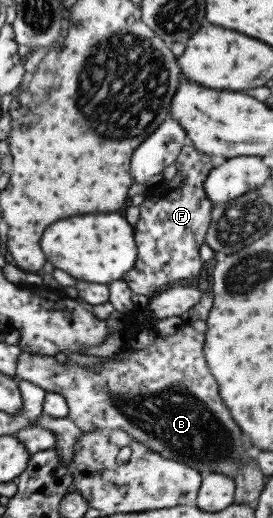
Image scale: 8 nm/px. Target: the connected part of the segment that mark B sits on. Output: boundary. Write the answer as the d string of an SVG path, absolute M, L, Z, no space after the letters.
M181 325L172 336L156 333L150 346L142 349L125 347L118 351L112 360L101 361L89 369L65 361L58 364L54 356L20 352L16 356L16 378L28 381L36 387L60 395L66 403L68 418L80 429L90 431L124 431L132 440L140 442L149 450L159 453L166 459L176 460L196 471L221 473L230 479L244 462L255 464L254 451L242 451L240 429L230 419L226 407L222 405L216 383L208 373L202 346L205 337L191 328Z

